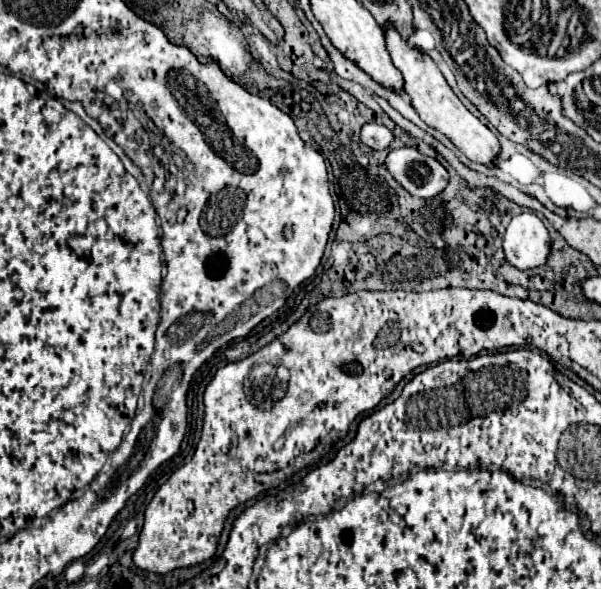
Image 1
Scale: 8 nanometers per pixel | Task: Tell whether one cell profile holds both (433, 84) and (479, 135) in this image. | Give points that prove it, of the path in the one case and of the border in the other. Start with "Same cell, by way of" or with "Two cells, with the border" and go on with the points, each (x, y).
Same cell, by way of (444, 113)

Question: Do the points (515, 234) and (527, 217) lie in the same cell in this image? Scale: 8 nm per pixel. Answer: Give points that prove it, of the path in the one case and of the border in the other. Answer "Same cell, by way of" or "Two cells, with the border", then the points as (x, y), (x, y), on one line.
Same cell, by way of (521, 226)

